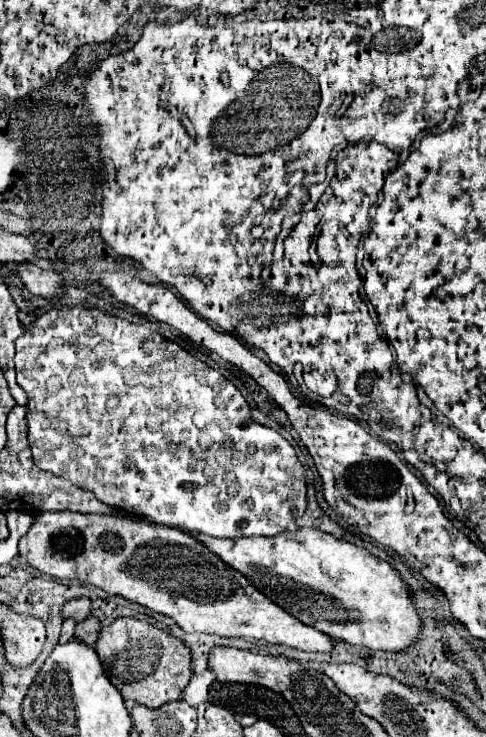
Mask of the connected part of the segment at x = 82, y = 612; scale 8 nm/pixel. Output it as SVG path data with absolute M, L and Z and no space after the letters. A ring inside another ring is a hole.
M77 597L77 599L71 599L63 605L63 617L73 617L77 621L83 621L87 619L91 613L91 599L87 597Z

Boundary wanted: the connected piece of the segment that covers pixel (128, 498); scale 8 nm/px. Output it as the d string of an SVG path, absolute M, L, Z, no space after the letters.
M53 307L41 317L37 317L29 329L17 339L17 353L15 353L15 369L17 381L25 389L29 403L27 403L27 421L29 421L29 443L33 449L33 461L39 469L51 471L59 477L69 479L77 487L95 493L95 497L119 511L141 515L151 519L157 525L177 527L181 531L197 531L211 537L225 537L225 539L239 539L249 535L261 537L275 537L287 531L299 517L307 511L307 475L303 465L297 459L293 445L283 439L277 431L263 427L253 421L251 407L243 399L241 391L227 381L219 371L211 369L207 363L195 359L175 341L161 337L159 333L119 319L115 315L103 313L99 309L89 307Z

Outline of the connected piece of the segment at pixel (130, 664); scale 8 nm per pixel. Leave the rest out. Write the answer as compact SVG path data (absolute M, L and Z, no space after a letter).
M119 617L103 627L95 651L105 665L107 677L121 691L123 699L147 705L149 709L159 709L165 703L179 701L193 675L191 649L181 639L173 639L167 631L135 617Z

